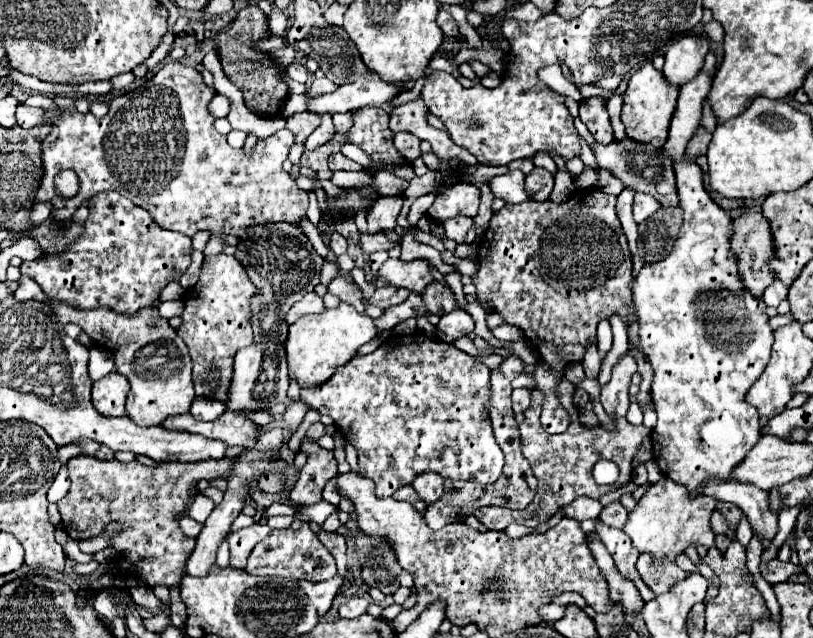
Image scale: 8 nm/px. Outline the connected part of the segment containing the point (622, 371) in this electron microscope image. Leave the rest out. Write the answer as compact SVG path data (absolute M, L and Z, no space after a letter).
M624 354L624 358L614 366L610 382L606 386L602 386L600 402L606 410L606 414L612 416L614 420L626 418L626 412L628 412L628 406L630 406L628 386L630 386L630 378L632 378L634 372L636 372L634 358Z

